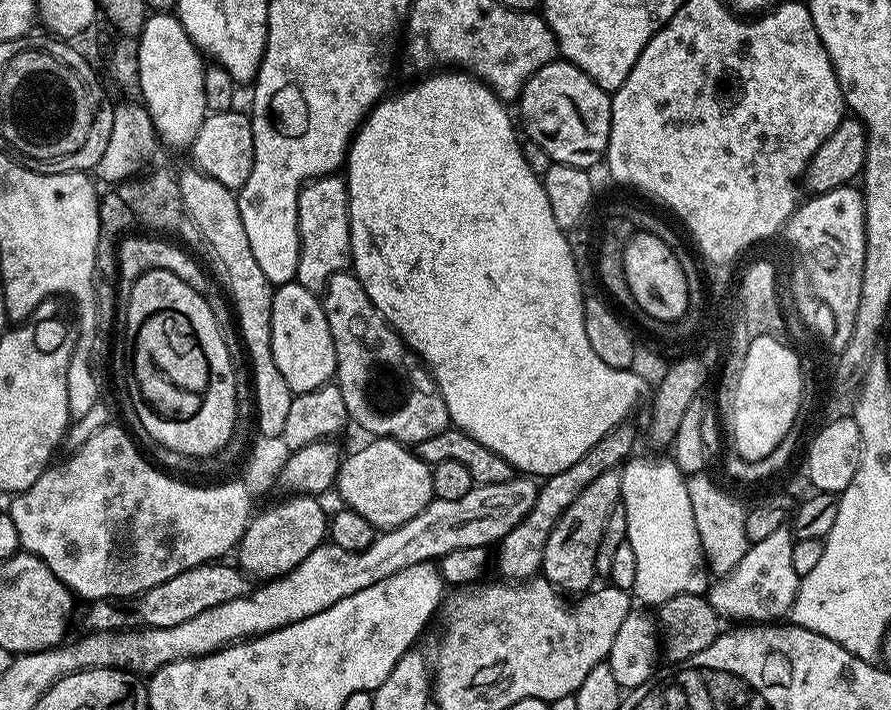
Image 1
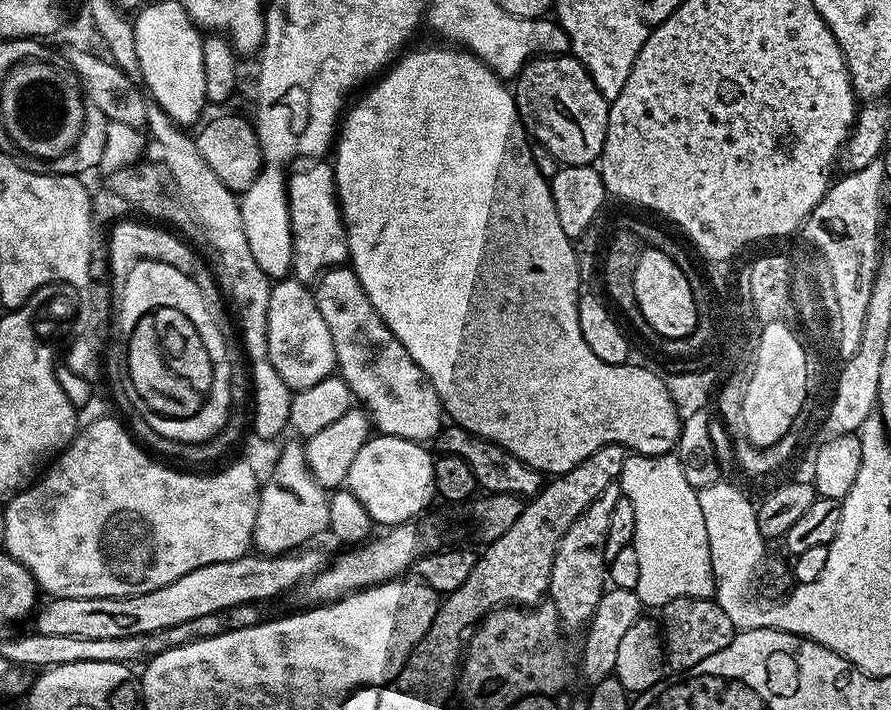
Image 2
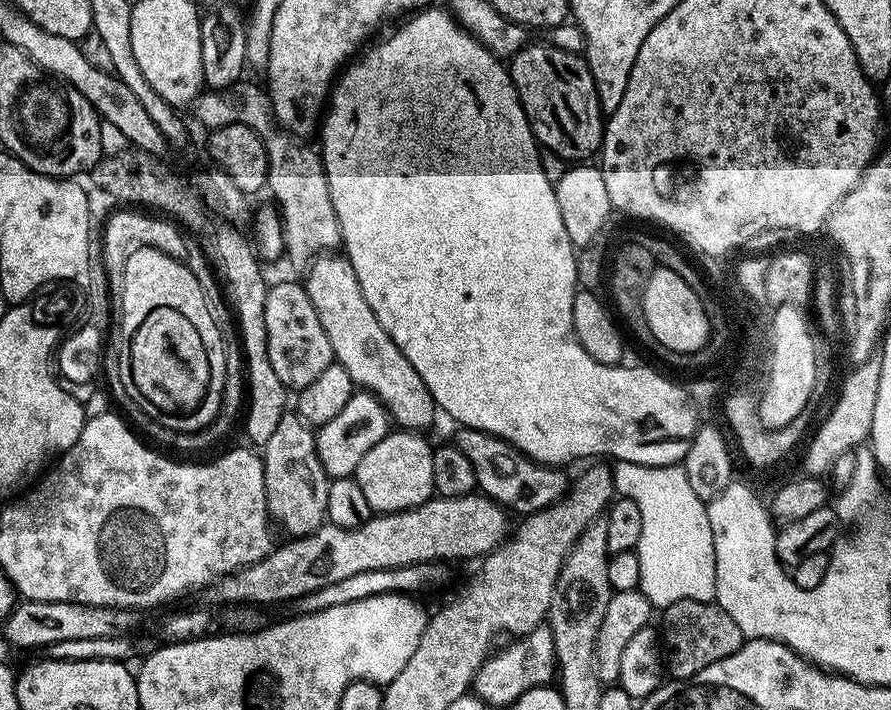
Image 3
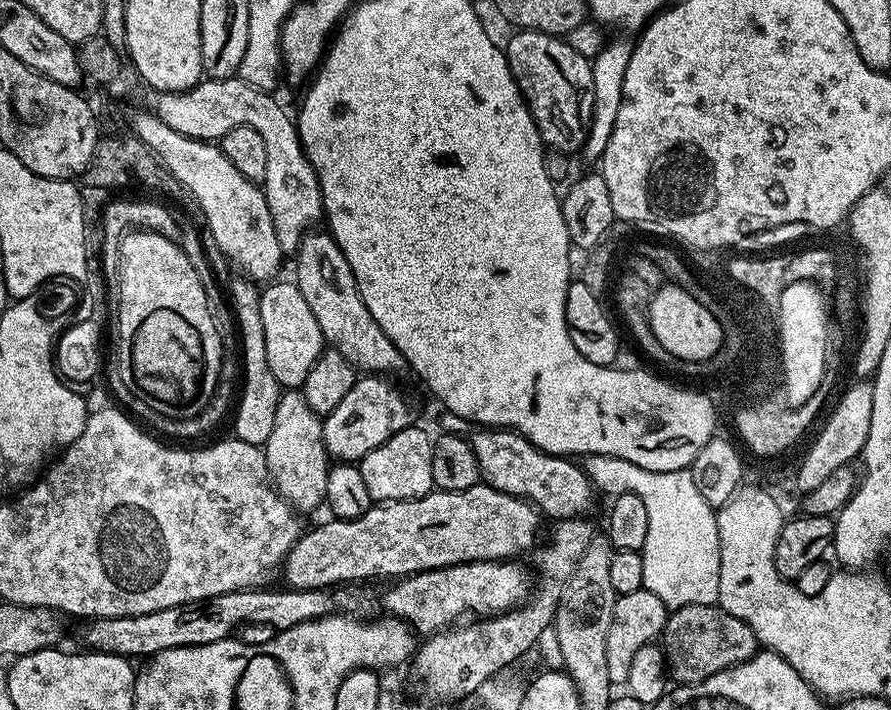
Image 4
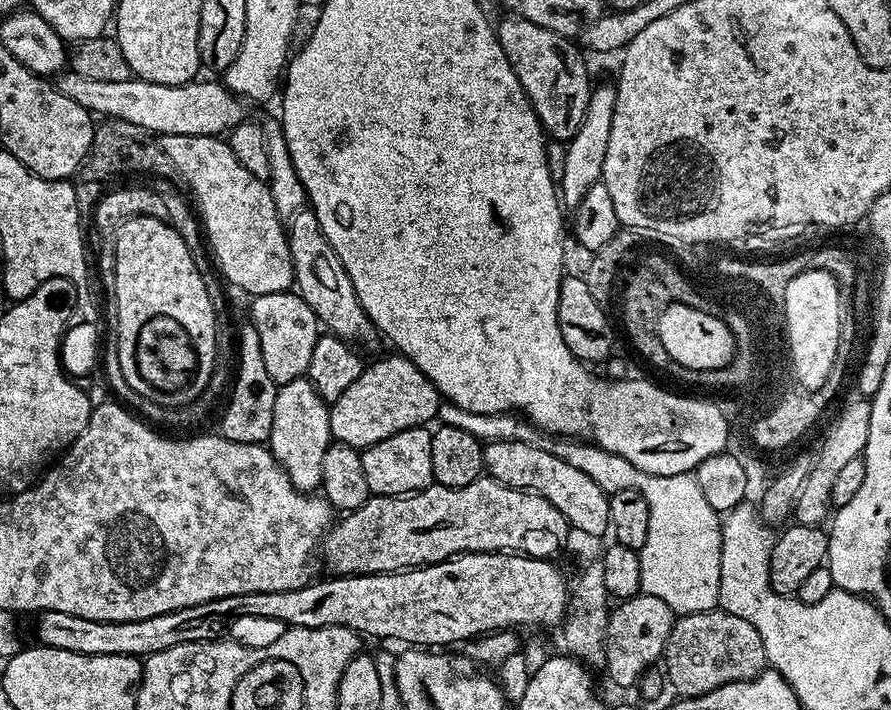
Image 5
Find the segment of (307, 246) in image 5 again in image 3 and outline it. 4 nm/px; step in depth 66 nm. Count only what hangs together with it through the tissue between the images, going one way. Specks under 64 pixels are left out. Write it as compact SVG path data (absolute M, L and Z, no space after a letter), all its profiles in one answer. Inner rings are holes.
M325 254L316 257L306 269L308 277L302 280L306 294L314 306L314 314L318 314L318 322L322 322L322 330L326 330L326 338L330 338L330 346L335 363L340 364L346 374L350 374L353 385L357 389L367 390L379 398L389 417L396 420L401 429L425 430L432 424L432 419L438 416L438 409L426 382L418 378L418 370L410 366L406 354L394 346L394 338L382 330L382 322L374 318L374 310L370 310L370 302L362 295L362 286L358 286L358 274L354 274L354 266L343 254Z

